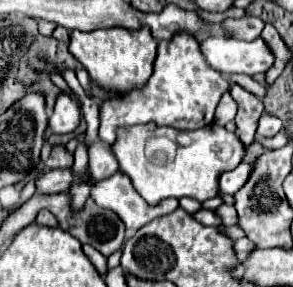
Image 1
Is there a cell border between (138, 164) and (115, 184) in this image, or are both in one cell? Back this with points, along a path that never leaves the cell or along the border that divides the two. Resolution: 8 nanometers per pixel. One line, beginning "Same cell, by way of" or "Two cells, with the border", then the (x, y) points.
Two cells, with the border (119, 170), (130, 176), (136, 191), (150, 205), (158, 204), (162, 199), (167, 198), (179, 200)

